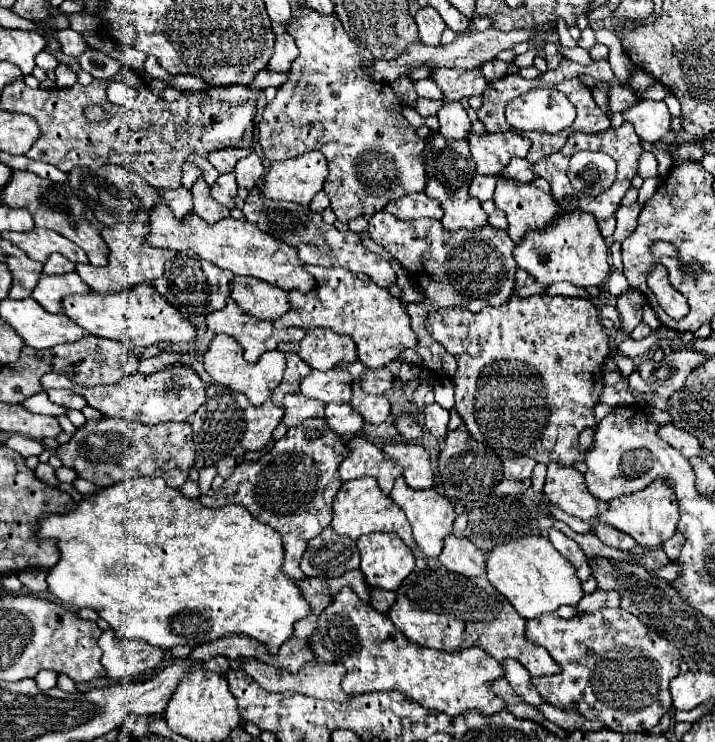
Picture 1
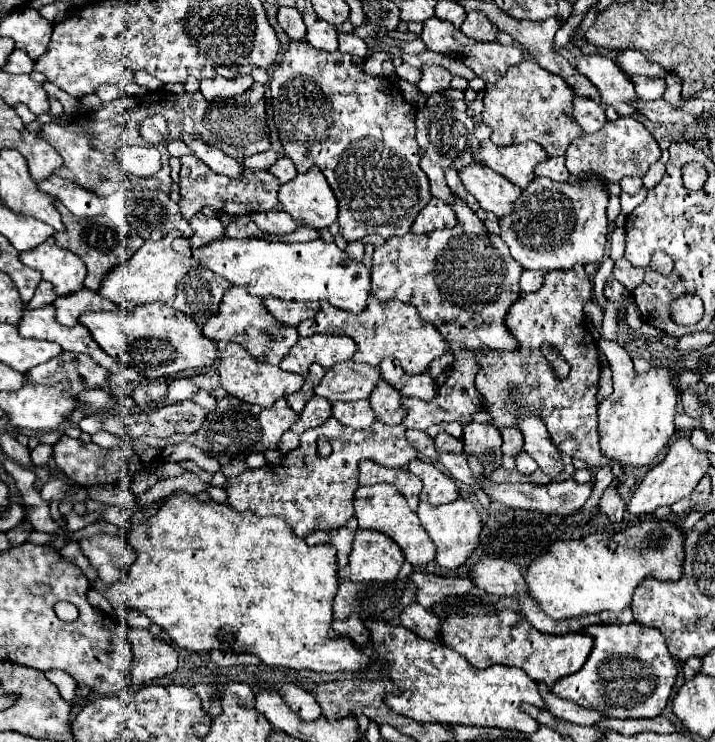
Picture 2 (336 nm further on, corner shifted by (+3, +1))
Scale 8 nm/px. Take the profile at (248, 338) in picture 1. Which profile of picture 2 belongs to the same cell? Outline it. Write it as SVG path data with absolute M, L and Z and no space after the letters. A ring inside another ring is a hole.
M231 287L225 291L225 297L219 305L219 313L203 325L203 335L213 341L239 343L257 361L271 363L271 365L279 365L279 361L289 353L289 349L299 339L299 333L295 327L281 325L275 317L271 317L265 305L261 305L261 297L251 295L247 289L241 289L241 287Z

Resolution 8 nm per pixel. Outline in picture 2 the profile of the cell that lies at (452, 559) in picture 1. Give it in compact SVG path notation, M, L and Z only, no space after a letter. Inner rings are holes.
M483 555L469 571L469 579L475 583L475 587L491 593L491 595L525 595L525 583L521 577L521 567L505 561L505 559L497 559L497 557L489 557Z

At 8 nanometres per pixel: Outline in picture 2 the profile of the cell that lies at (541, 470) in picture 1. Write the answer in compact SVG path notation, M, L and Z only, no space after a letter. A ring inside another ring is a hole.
M525 451L521 455L517 455L515 463L517 463L517 471L523 475L533 475L537 471L537 463Z

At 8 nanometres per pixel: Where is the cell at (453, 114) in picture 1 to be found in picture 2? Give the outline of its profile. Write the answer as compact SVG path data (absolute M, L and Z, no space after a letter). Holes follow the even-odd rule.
M433 65L433 67L421 67L421 81L417 83L417 87L425 93L425 95L435 95L439 91L445 91L449 89L449 83L453 79L453 75L445 69L445 67L439 67L439 65Z

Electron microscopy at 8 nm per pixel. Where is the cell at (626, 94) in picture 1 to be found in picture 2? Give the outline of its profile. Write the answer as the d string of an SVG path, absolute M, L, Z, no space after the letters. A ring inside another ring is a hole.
M575 97L573 103L575 103L573 117L585 133L593 133L593 131L601 129L601 125L607 123L605 109L601 109L601 105L591 101L589 97Z

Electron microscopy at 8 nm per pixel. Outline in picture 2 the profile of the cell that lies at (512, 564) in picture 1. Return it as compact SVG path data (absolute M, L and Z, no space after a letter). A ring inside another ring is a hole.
M647 519L639 525L631 525L619 533L593 533L583 539L571 539L571 541L555 541L549 551L545 551L541 557L533 559L525 571L523 579L527 585L527 593L539 603L543 613L551 619L571 619L579 615L589 613L601 613L601 611L623 611L631 605L633 591L637 583L653 575L657 579L677 579L681 571L681 541L683 533L679 527L667 519Z

